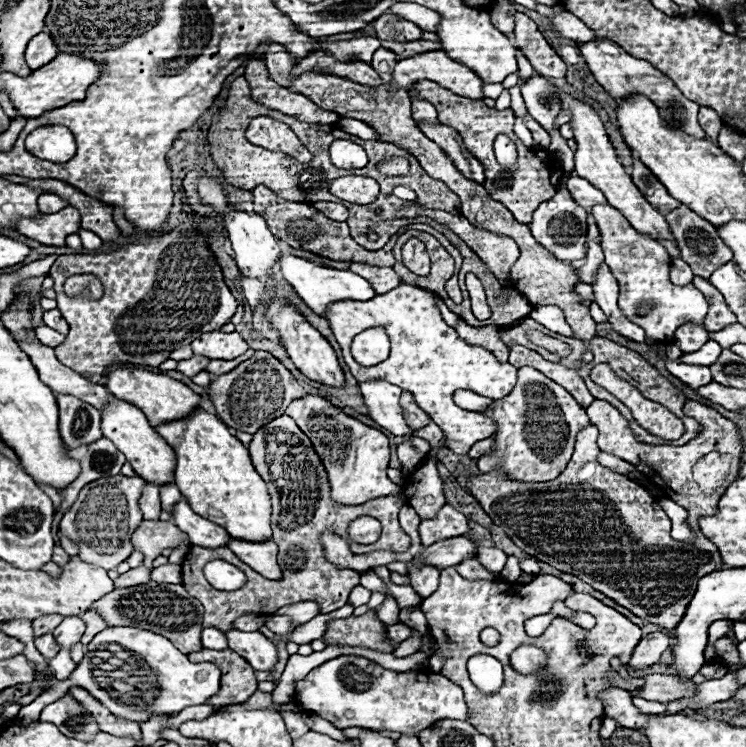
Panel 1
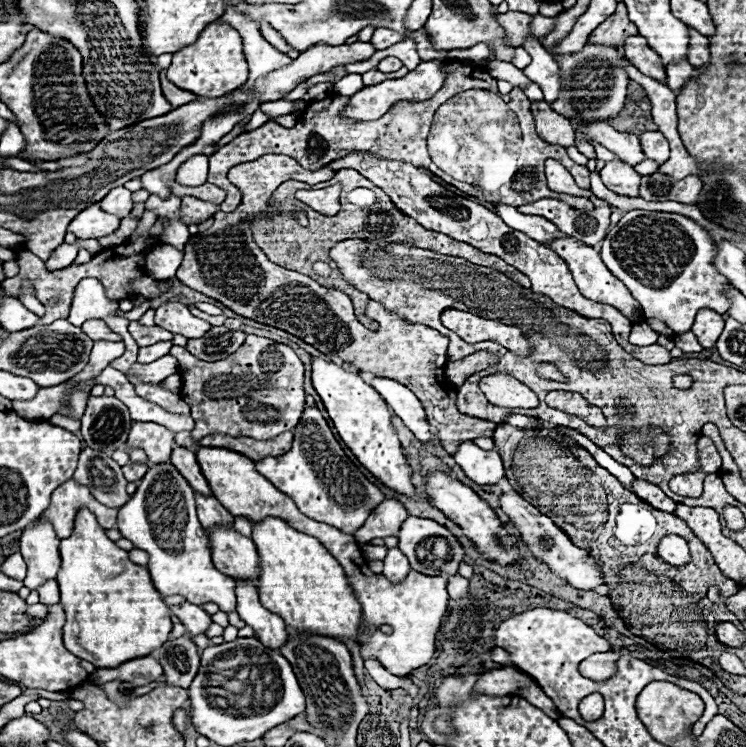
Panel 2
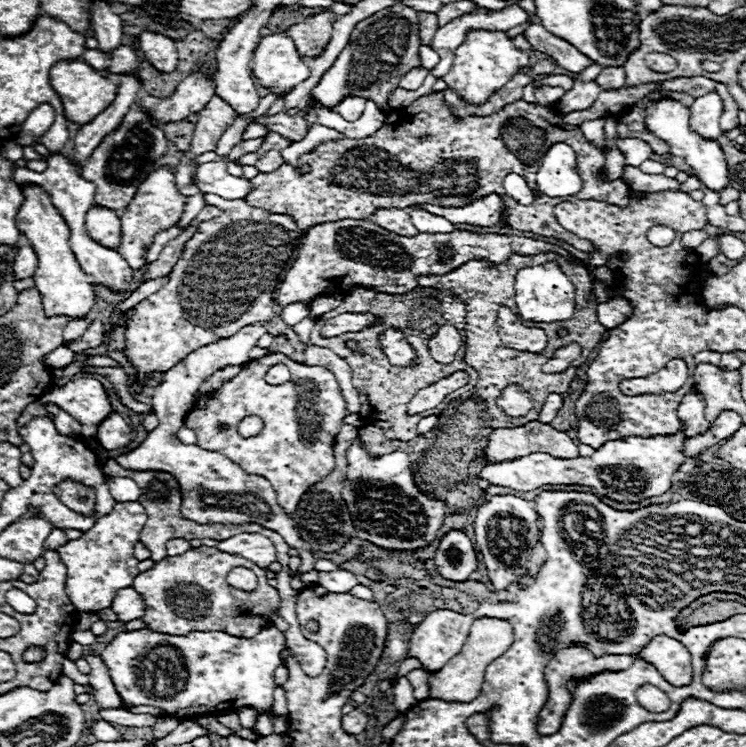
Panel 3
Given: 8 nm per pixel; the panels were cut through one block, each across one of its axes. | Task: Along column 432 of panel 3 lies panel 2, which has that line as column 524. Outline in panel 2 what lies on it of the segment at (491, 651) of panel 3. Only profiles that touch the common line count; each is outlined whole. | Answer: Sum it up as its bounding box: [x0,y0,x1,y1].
[474,668,560,720]

